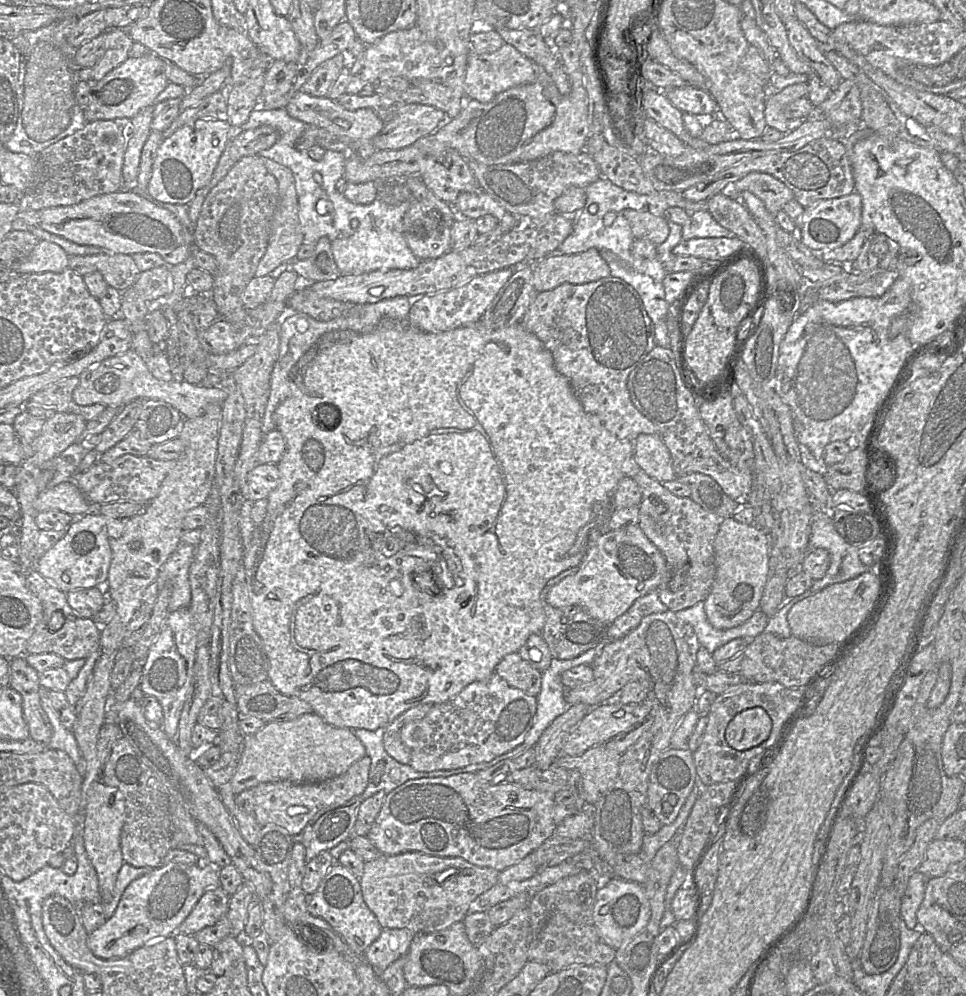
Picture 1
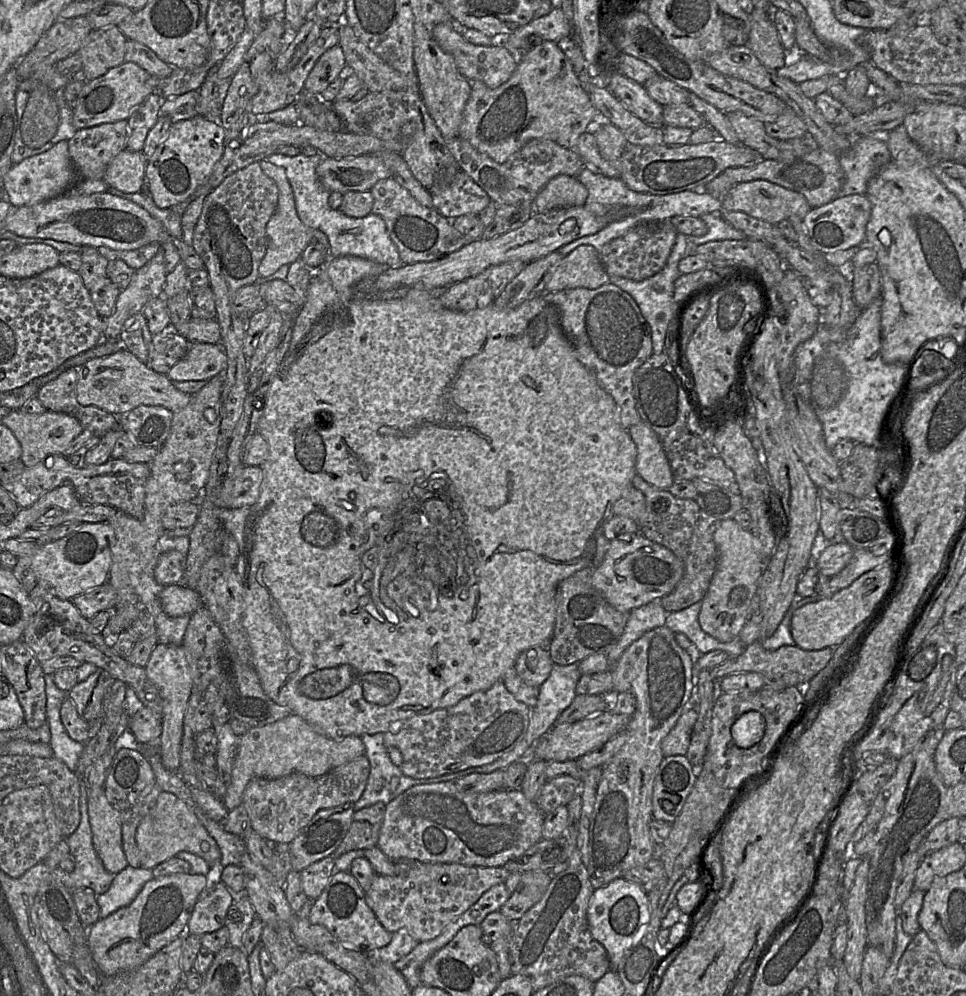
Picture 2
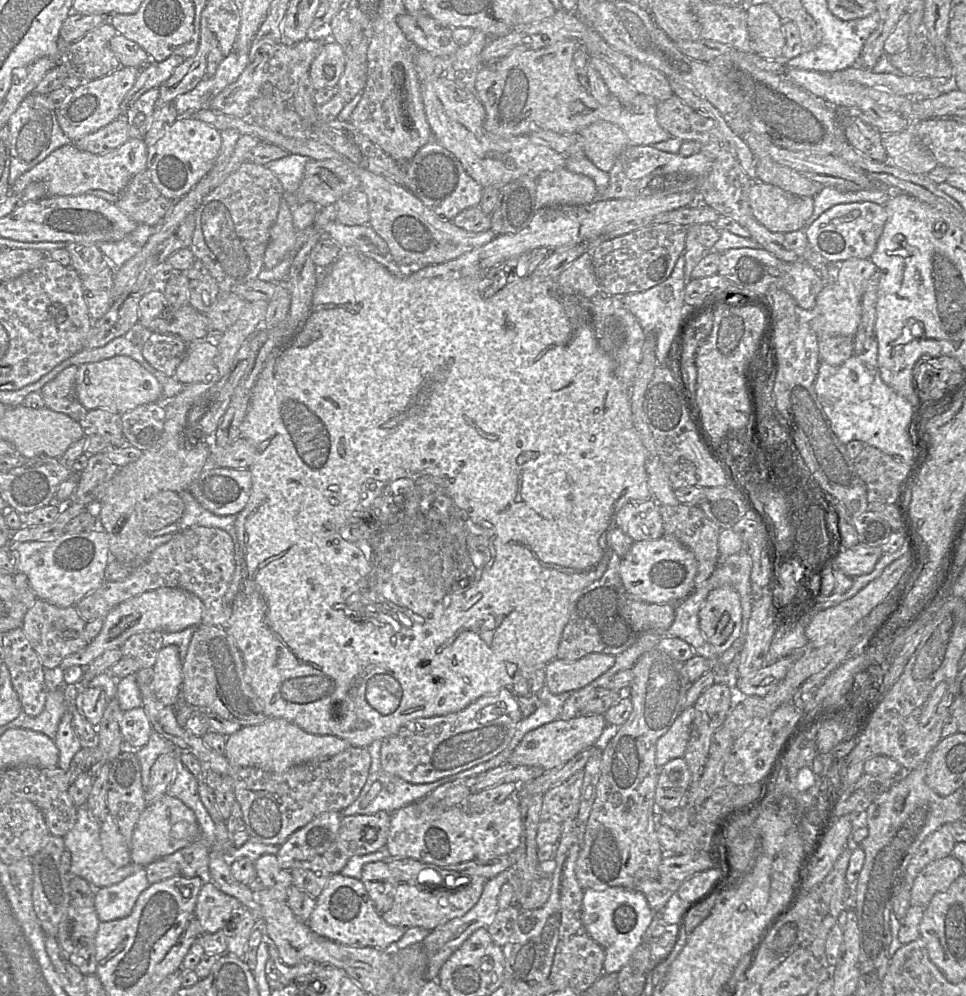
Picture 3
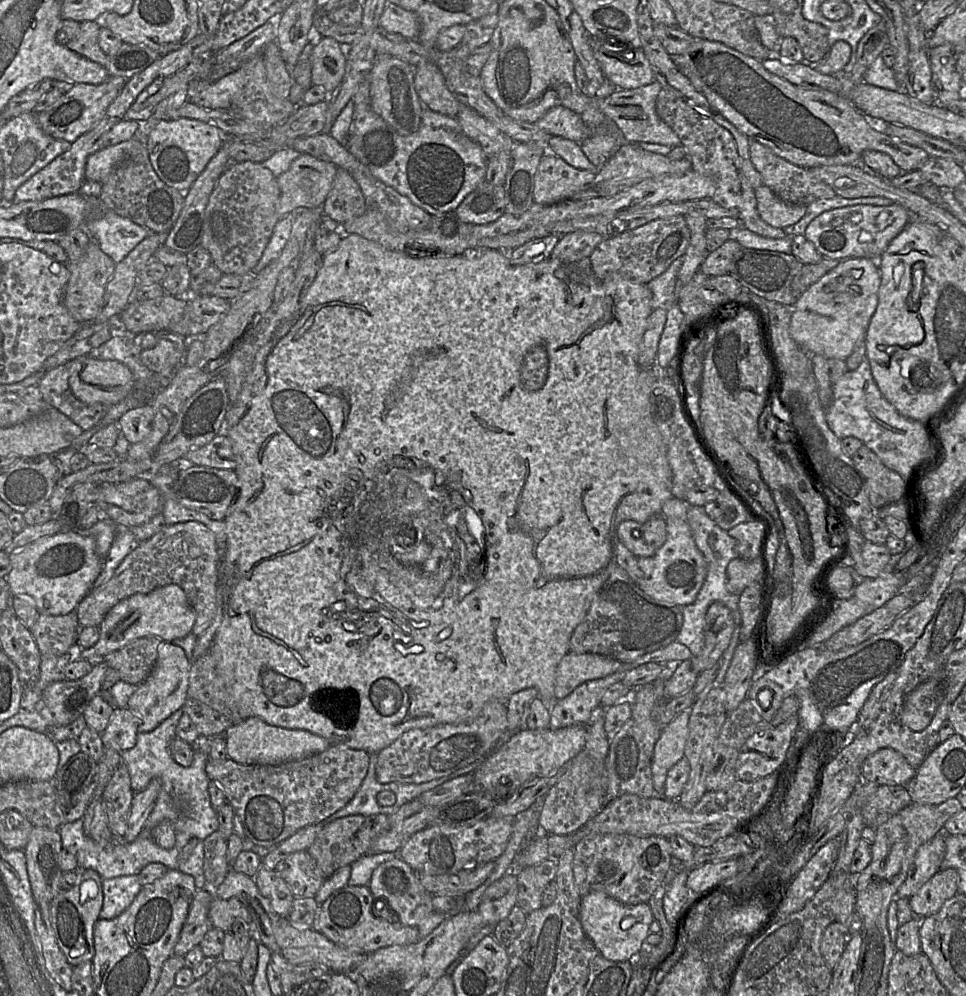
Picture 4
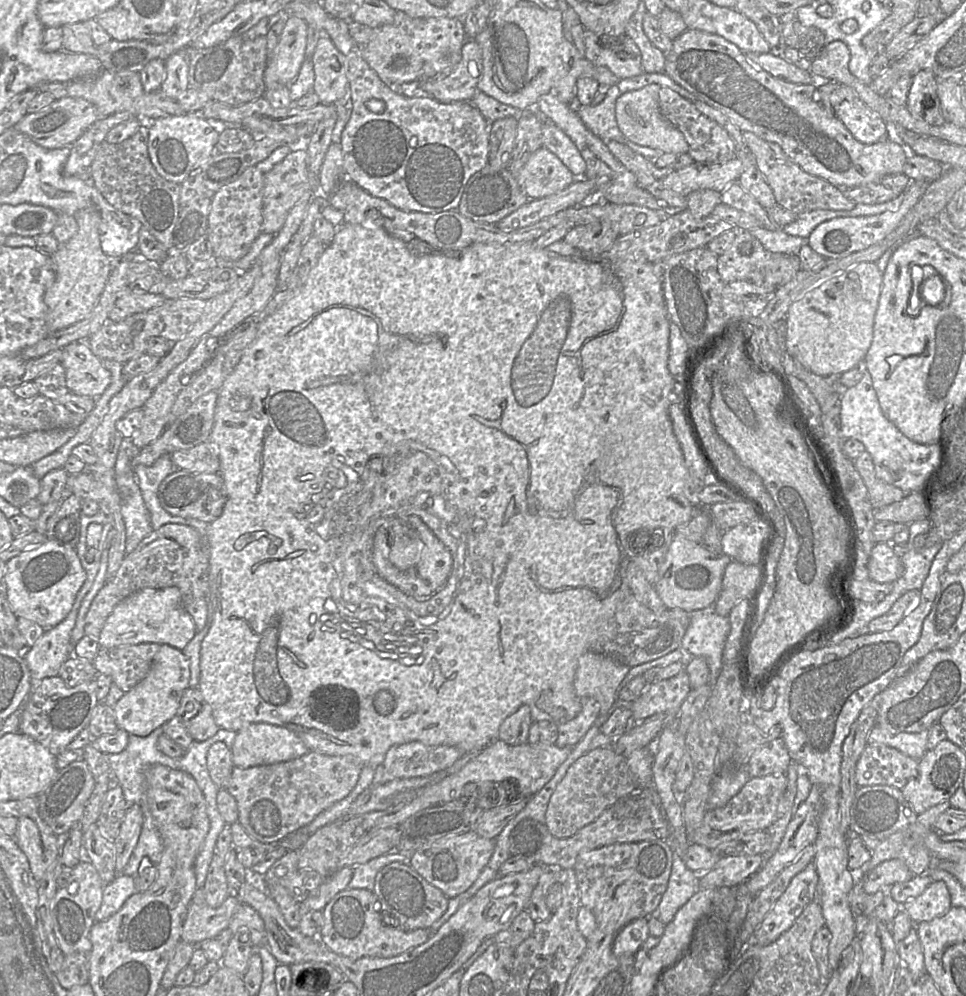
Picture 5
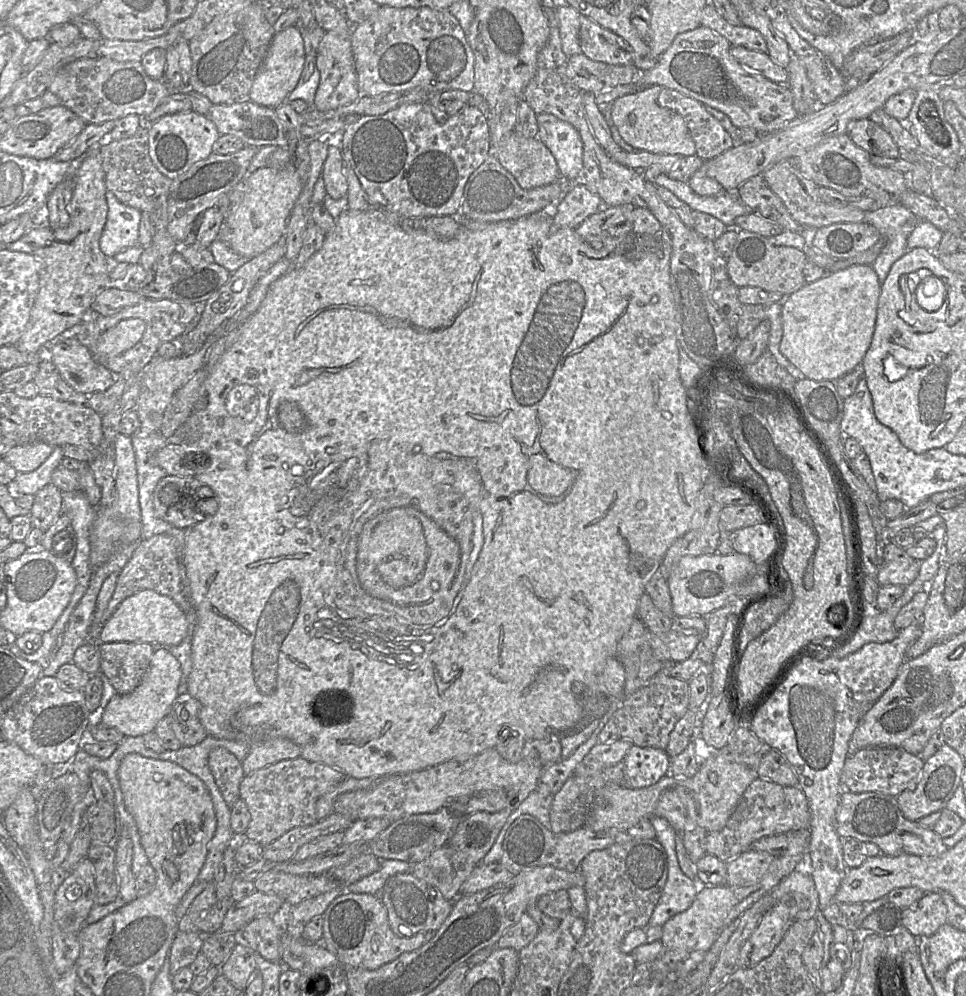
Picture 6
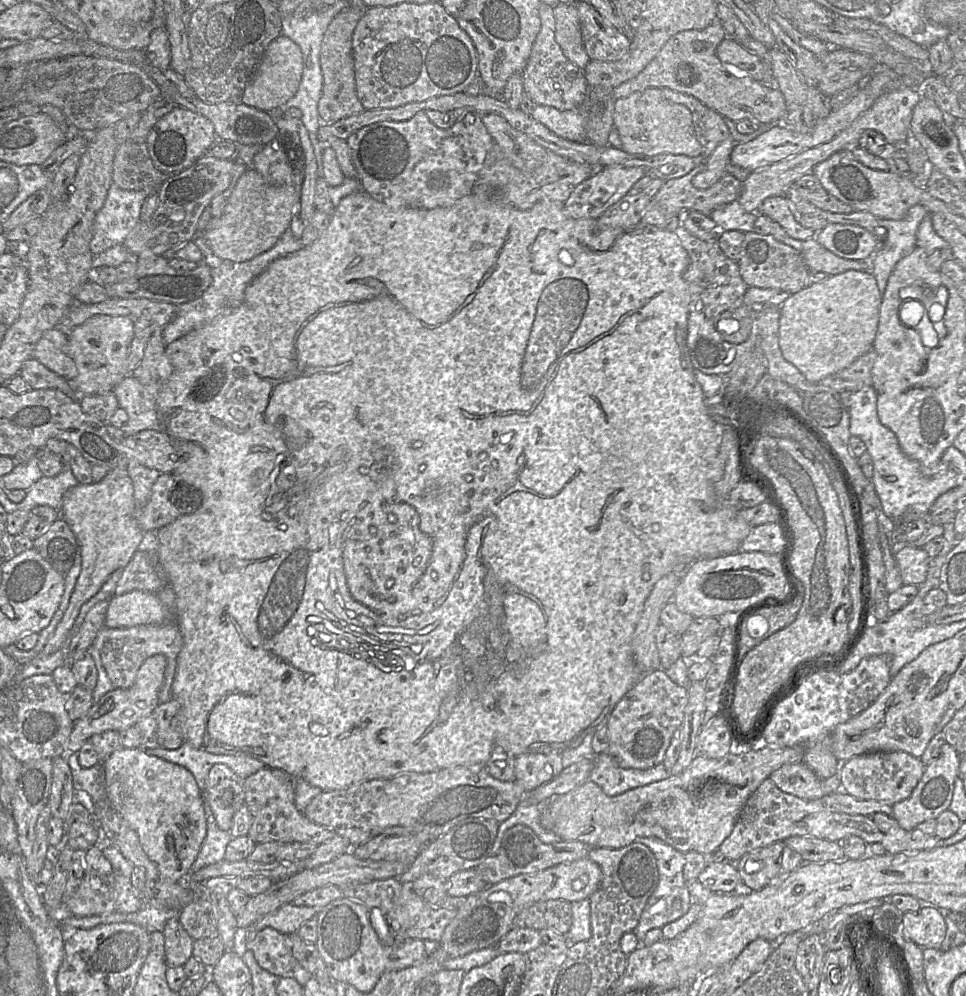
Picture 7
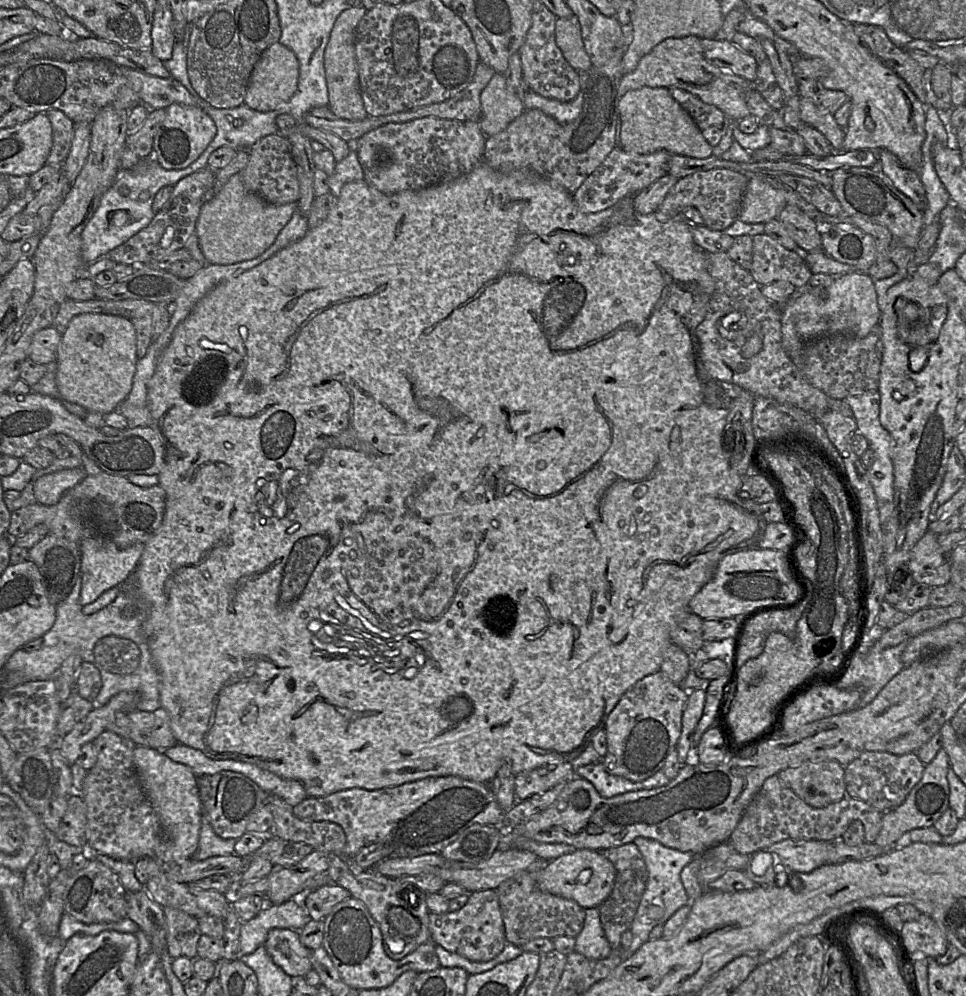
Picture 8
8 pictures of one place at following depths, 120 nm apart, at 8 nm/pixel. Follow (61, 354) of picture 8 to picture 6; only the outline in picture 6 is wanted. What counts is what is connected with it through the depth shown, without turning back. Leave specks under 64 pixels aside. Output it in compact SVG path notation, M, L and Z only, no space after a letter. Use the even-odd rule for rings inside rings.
M138 318L122 320L105 331L96 346L96 360L110 360L132 348L142 337L145 323Z

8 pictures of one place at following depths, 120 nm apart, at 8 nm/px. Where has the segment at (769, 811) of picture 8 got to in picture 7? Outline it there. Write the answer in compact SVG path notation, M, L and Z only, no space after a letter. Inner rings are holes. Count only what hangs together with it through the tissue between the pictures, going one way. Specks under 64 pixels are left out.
M765 779L750 795L731 834L722 842L718 853L729 862L736 862L754 849L768 846L777 841L784 841L791 836L813 836L824 840L838 842L847 836L858 836L867 844L880 843L887 853L918 852L938 847L939 839L935 835L927 835L918 829L907 831L902 829L893 816L892 806L876 800L860 800L843 790L818 799L805 800L780 790L770 779Z

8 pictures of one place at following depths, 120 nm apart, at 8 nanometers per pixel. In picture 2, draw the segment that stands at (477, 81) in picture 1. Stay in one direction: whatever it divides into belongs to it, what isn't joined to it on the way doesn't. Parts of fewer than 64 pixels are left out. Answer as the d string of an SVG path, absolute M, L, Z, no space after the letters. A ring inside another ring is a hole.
M443 22L433 28L433 37L438 45L455 61L458 71L469 81L480 80L489 88L495 89L505 83L517 67L518 56L504 45L480 46L468 42L462 36L457 22Z

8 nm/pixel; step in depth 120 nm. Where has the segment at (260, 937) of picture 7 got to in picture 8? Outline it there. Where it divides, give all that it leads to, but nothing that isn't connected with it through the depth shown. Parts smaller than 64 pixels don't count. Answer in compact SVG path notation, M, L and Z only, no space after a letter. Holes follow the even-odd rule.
M274 928L263 946L273 962L294 980L304 979L312 970L311 950L302 945L296 930Z

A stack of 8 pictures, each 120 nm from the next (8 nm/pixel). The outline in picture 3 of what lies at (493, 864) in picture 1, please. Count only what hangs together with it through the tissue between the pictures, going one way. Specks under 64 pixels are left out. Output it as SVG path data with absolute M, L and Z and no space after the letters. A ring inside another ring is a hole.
M516 796L471 814L465 813L459 806L439 808L425 803L411 803L390 813L385 850L393 858L411 858L438 866L487 861L516 850L522 832L519 798Z

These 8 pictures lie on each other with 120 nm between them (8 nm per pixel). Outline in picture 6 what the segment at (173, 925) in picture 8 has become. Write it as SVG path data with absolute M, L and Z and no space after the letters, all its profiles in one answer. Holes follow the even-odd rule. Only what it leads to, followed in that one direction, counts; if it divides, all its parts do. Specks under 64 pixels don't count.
M177 931L168 951L169 970L171 976L179 969L188 967L199 954L203 935L198 932Z

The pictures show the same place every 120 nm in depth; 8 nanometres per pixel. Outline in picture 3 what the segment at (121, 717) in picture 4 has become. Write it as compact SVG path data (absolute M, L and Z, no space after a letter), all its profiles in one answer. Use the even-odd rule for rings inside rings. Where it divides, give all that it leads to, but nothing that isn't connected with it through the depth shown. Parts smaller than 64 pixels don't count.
M143 707L123 712L120 732L125 743L142 748L148 743L152 731L152 725Z

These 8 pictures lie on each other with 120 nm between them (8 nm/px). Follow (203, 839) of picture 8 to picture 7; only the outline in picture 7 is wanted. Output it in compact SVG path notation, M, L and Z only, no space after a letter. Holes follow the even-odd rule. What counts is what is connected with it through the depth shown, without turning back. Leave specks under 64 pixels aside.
M206 799L204 809L207 819L207 834L191 867L191 872L196 872L205 866L225 860L226 848L233 839L230 832L223 831L218 827Z

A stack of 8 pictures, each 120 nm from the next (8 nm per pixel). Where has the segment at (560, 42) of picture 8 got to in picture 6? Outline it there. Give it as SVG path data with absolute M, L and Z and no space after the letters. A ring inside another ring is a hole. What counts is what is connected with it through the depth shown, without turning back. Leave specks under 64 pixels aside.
M571 5L556 8L556 14L564 54L571 57L582 53L580 46L581 14Z

